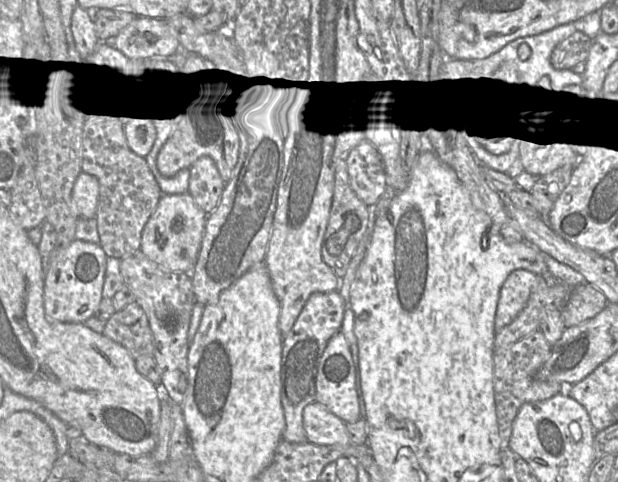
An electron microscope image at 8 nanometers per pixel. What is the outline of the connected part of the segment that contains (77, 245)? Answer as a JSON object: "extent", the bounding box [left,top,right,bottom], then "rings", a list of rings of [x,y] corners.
{"extent":[44,239,107,323],"rings":[[[75,239],[63,251],[45,259],[44,310],[49,320],[84,323],[96,315],[103,299],[107,255],[99,244]]]}

